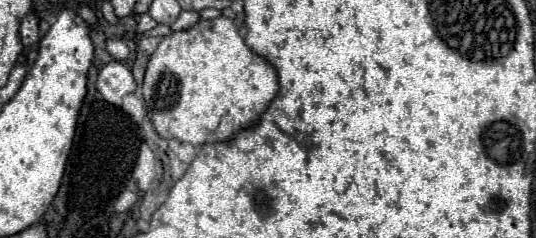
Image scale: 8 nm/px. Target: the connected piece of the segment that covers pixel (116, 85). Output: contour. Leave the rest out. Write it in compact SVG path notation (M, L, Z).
M113 60L99 70L97 90L109 104L121 106L121 98L129 92L135 92L135 80L127 66Z

